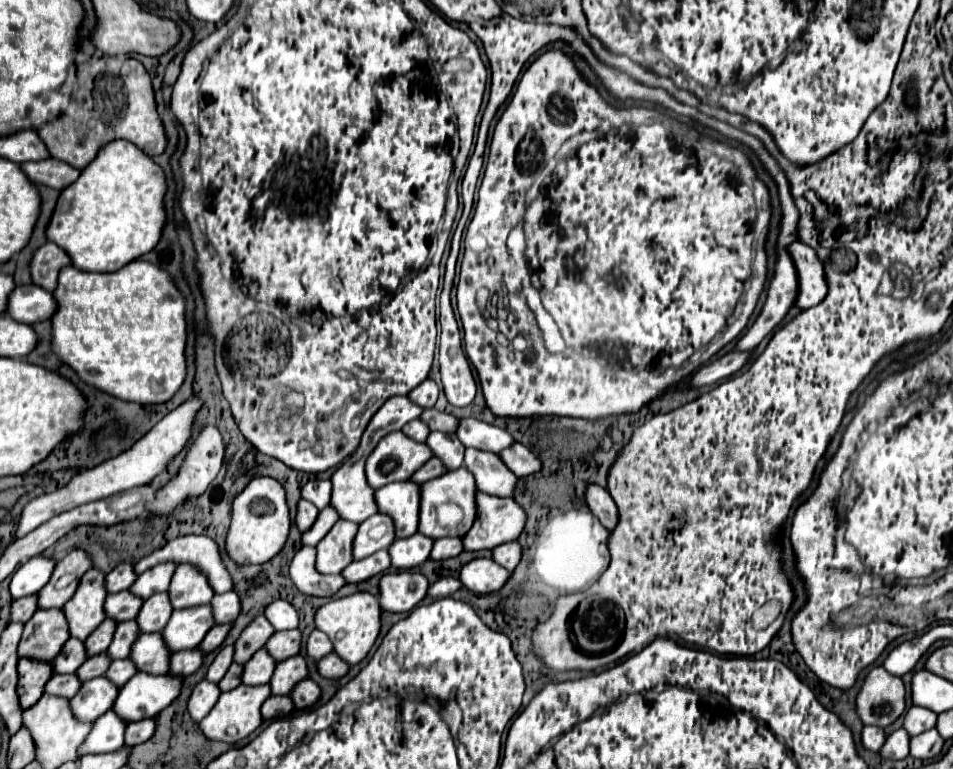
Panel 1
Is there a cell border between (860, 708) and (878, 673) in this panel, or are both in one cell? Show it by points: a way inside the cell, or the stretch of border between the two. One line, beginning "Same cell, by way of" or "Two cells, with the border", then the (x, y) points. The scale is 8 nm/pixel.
Same cell, by way of (873, 690)

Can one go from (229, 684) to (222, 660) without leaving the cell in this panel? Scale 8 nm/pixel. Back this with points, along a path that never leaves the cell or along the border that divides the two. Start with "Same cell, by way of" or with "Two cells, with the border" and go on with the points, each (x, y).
Two cells, with the border (217, 683), (220, 682), (221, 678), (223, 678), (225, 672), (229, 669), (229, 666), (232, 664), (232, 661)

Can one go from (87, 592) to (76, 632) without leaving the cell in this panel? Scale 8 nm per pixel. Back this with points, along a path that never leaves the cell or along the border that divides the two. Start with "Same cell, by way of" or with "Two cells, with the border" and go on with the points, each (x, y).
Same cell, by way of (79, 616)

